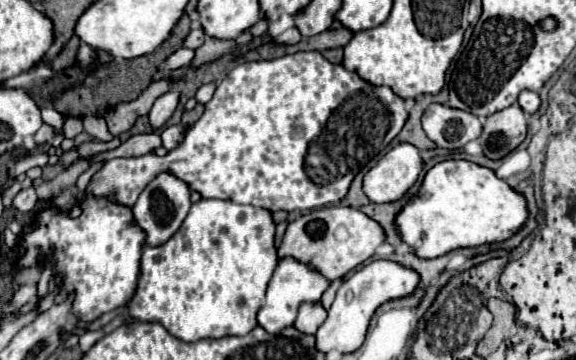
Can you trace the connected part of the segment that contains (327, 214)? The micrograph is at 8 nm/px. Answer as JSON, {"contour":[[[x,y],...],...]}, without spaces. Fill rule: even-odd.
{"contour":[[[322,207],[294,219],[284,235],[284,241],[278,249],[278,257],[296,257],[300,261],[312,263],[318,271],[324,273],[330,281],[348,275],[356,265],[370,259],[386,241],[386,233],[380,223],[364,215],[354,207]]]}

